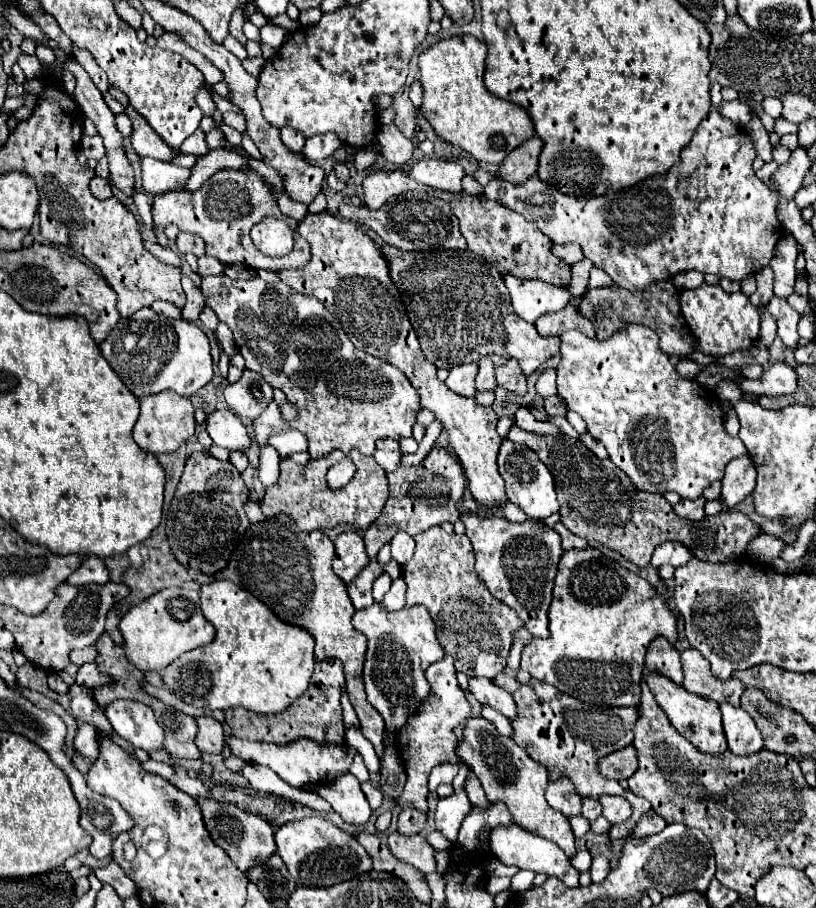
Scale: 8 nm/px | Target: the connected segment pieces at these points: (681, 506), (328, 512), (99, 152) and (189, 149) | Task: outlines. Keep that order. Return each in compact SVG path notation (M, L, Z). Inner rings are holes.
M681 498L681 502L677 502L677 504L673 506L673 510L675 510L681 518L701 520L701 518L705 518L703 506L705 506L705 498L697 498L697 500L685 500L685 498Z
M341 450L331 452L327 458L319 460L309 460L307 464L295 464L289 458L283 458L279 462L281 474L279 480L267 488L267 494L261 502L261 510L265 516L277 516L277 514L287 514L299 530L303 532L313 532L313 530L325 530L325 528L335 528L337 524L351 524L361 530L367 530L377 516L381 516L383 506L389 498L389 486L387 486L387 476L385 470L375 462L373 456L365 456L357 450L351 450L349 454L343 454ZM341 458L351 458L357 466L355 478L345 486L345 490L329 490L325 482L327 470L337 464Z
M93 136L93 138L83 138L79 144L79 150L85 154L85 158L93 158L93 160L101 160L105 156L105 146L103 146L103 138L101 136Z
M199 128L197 132L193 132L193 136L189 136L183 144L181 144L181 148L179 148L179 152L183 152L183 154L195 154L195 156L201 156L201 154L205 154L209 148L207 148L207 144L205 144L205 134L203 134L203 130Z

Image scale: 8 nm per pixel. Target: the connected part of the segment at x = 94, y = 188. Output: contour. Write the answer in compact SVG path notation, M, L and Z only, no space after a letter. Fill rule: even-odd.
M95 176L95 178L89 182L89 190L91 190L91 194L93 194L95 198L99 198L99 200L107 200L107 198L113 196L109 182L107 182L105 178L99 178L99 176Z

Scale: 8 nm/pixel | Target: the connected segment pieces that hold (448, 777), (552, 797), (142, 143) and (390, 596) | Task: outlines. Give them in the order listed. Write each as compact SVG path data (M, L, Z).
M441 764L441 766L435 766L433 772L429 774L429 790L433 792L439 784L451 784L453 778L457 776L457 766L451 766L451 764Z
M567 778L549 782L545 798L551 808L565 814L567 818L581 814L581 798L575 794L575 788L573 788L573 784L569 784Z
M125 108L125 114L131 118L133 124L133 132L131 132L131 144L133 150L143 158L155 158L155 160L171 160L175 158L179 152L169 148L155 132L153 128L149 128L149 124L145 124L145 118L139 112L133 112L133 108Z
M403 578L393 580L389 592L383 598L383 604L389 608L389 612L401 610L405 606L405 582L403 582Z

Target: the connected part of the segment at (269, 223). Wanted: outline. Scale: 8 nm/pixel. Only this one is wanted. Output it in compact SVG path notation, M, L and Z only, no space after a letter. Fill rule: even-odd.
M265 218L251 230L253 244L269 256L285 256L293 250L293 230L277 218Z

